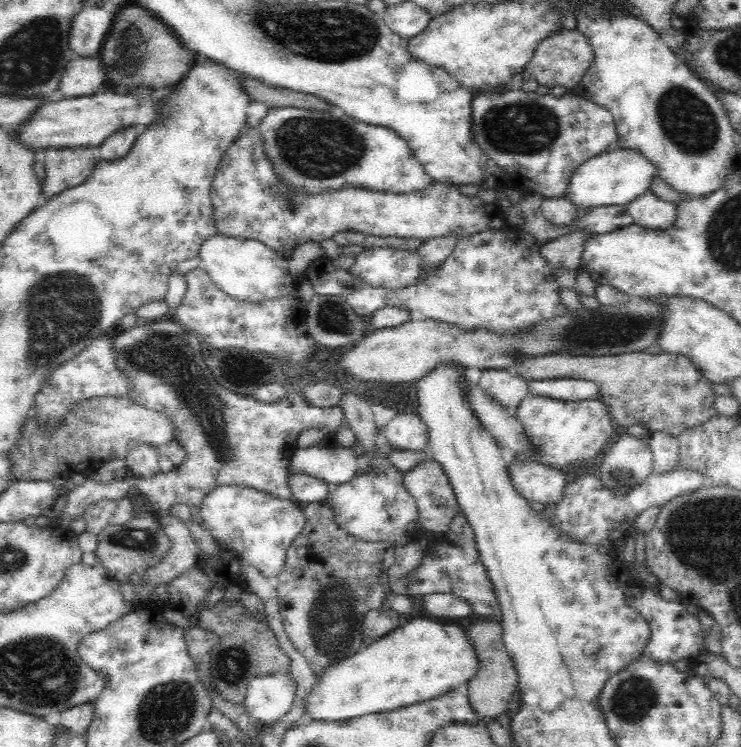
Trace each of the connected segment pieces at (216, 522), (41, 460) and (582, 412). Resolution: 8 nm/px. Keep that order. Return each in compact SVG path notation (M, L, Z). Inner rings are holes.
M223 485L212 490L199 508L204 528L218 543L234 550L262 576L272 578L284 571L287 548L306 522L302 510L294 503L293 499L278 499L254 489Z
M129 396L90 397L80 401L60 421L54 436L39 426L36 412L32 410L22 429L18 446L10 452L12 474L18 481L48 481L57 475L69 479L78 473L90 475L104 463L125 459L132 440L160 449L175 441L174 425L165 412L150 410Z
M528 394L514 411L532 447L528 454L516 454L516 461L538 462L565 471L577 463L601 458L612 442L614 428L609 409L600 397L594 400L561 401Z

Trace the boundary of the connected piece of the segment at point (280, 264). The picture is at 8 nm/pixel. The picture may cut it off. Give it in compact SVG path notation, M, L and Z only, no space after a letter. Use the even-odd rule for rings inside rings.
M216 233L207 238L199 250L203 268L228 296L248 303L263 303L282 296L284 278L289 274L289 261L268 248L262 241L224 236Z

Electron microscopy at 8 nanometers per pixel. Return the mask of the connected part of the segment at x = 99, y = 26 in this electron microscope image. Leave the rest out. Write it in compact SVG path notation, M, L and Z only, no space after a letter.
M84 5L69 30L69 47L80 57L98 56L114 21L114 13Z

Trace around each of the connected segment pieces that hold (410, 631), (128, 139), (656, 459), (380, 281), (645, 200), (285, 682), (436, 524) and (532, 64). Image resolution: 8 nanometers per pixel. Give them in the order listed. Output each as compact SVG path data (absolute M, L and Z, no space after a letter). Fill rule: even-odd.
M410 620L362 647L362 650L347 656L339 663L331 664L313 684L312 691L304 704L304 719L333 720L342 722L380 712L392 712L414 704L430 702L434 697L442 696L451 690L464 690L470 679L474 678L479 667L473 644L466 635L466 629L457 625L447 625L432 620Z
M138 125L120 128L112 136L106 137L100 146L92 147L94 155L101 160L120 160L122 156L128 154L128 150L134 146L136 138L144 131L145 129Z
M654 432L650 437L653 467L662 473L674 471L679 466L680 443L678 438L664 432Z
M364 249L356 255L349 270L372 287L388 289L404 288L423 277L420 255L416 249Z
M646 190L642 196L626 205L635 224L640 227L658 230L675 228L677 207L669 199L662 200L652 191Z
M290 671L256 676L249 682L243 705L254 720L264 722L264 725L269 729L272 724L282 718L292 708L294 697L296 696L296 685L296 680L292 677Z
M428 460L426 463L412 468L412 471L404 473L402 478L406 491L412 496L418 509L418 522L423 531L435 533L438 537L450 528L452 518L461 512L454 490L449 478L444 473L442 466L436 460Z
M561 27L558 32L554 32L552 36L538 44L532 58L530 58L530 62L526 64L521 75L524 81L536 80L539 85L552 89L563 87L571 92L582 80L592 60L594 60L594 51L588 39L577 29L567 30Z

